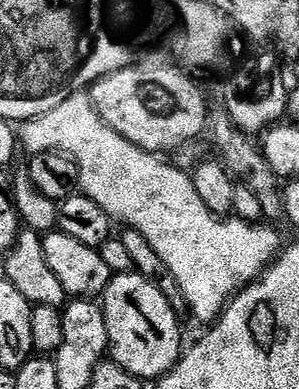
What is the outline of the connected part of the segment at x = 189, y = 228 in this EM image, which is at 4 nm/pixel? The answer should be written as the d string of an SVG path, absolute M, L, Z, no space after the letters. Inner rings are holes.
M78 92L67 96L67 100L59 104L59 108L51 108L51 112L43 112L43 116L29 119L17 131L22 149L26 149L30 155L57 150L68 154L81 169L80 189L88 198L95 200L95 204L99 204L99 208L103 208L103 212L107 212L114 223L122 227L134 225L133 210L139 209L141 202L147 201L153 194L153 232L146 233L147 243L151 244L171 276L178 282L188 313L193 313L204 324L216 322L233 295L254 282L282 249L281 234L273 227L276 225L245 222L236 216L224 218L211 213L207 204L199 200L199 192L195 192L195 184L186 171L173 166L164 157L149 154L143 148L131 144L131 140L119 136L119 132L115 132L115 128L111 128L105 123L103 116L99 116L88 93Z

